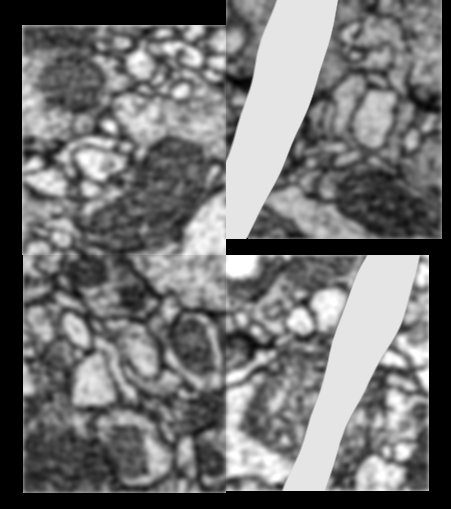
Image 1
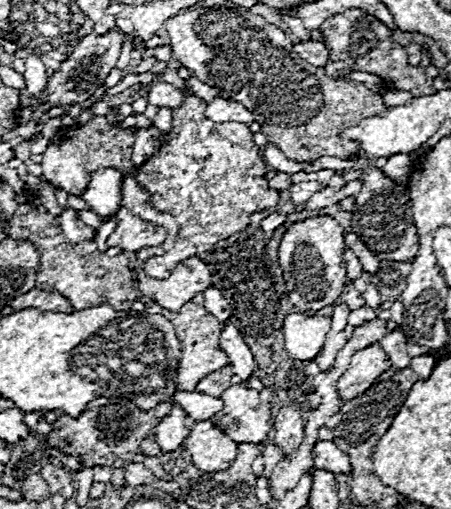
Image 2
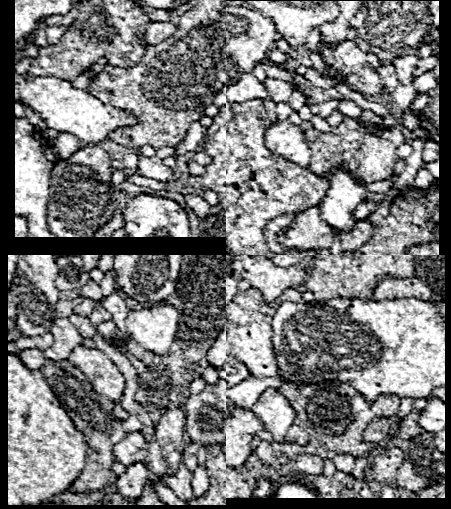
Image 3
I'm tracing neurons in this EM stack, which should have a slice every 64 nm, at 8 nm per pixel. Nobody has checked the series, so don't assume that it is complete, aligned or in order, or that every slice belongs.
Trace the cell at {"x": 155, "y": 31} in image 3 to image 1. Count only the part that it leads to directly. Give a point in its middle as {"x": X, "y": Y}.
{"x": 211, "y": 175}

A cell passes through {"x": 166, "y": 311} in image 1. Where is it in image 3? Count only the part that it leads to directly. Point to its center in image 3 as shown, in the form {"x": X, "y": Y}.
{"x": 33, "y": 359}

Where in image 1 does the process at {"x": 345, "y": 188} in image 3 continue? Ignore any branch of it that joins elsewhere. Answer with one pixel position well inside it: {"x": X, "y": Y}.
{"x": 371, "y": 121}

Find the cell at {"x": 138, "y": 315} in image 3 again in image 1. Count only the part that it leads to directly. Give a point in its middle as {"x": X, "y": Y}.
{"x": 94, "y": 385}

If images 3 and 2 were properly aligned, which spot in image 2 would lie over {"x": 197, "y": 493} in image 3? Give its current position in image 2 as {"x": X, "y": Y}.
{"x": 261, "y": 497}

